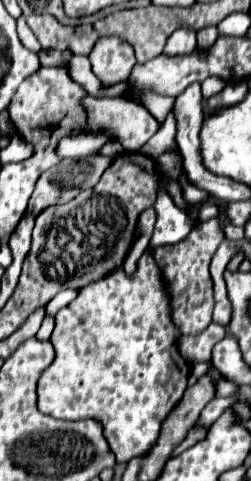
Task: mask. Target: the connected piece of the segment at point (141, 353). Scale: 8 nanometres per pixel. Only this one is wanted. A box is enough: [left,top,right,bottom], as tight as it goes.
[38,190,193,464]

